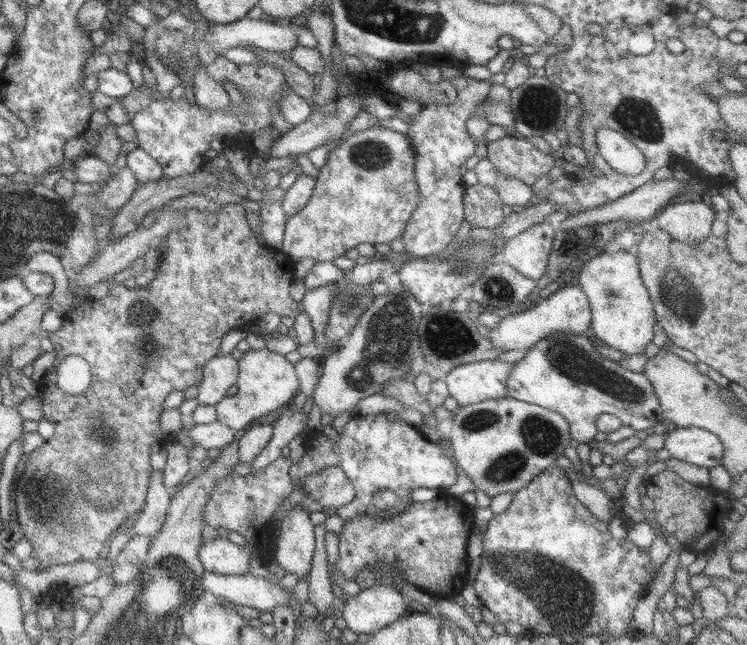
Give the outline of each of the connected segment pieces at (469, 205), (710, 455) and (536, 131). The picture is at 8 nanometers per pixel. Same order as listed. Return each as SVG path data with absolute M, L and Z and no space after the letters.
M477 183L475 186L464 187L463 218L473 228L493 229L501 224L504 205L495 190Z
M695 426L669 430L664 434L663 449L669 453L670 458L707 469L720 465L722 456L719 439Z
M532 74L523 84L510 92L507 100L511 115L515 119L517 129L515 134L520 136L539 136L544 133L555 133L563 128L565 117L565 91L557 88L546 77L536 77Z

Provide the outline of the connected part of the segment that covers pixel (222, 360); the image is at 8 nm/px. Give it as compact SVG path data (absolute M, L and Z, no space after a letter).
M217 354L202 369L202 378L197 385L197 403L215 406L221 398L226 397L226 390L236 382L237 362L230 354Z

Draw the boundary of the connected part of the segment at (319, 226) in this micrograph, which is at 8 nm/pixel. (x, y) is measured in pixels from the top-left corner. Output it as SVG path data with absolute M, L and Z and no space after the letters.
M382 126L367 128L363 131L357 131L343 137L327 155L325 159L325 164L321 165L317 177L315 177L315 184L313 185L312 192L310 194L307 204L301 207L301 210L297 211L295 215L285 217L285 226L283 231L283 240L281 243L280 251L283 255L289 256L292 261L296 262L301 258L312 258L314 262L324 262L328 264L333 262L335 257L343 256L345 250L350 250L355 248L357 244L361 242L367 242L367 244L390 244L391 240L399 238L411 211L417 207L417 201L419 201L419 196L417 196L417 186L415 186L415 180L413 180L413 152L409 150L409 142L405 138L404 134L399 132L392 132L391 130L385 129Z

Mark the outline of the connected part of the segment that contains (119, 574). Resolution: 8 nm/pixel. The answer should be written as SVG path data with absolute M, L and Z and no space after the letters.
M132 535L111 562L110 577L114 586L121 587L140 572L145 560L151 536Z

